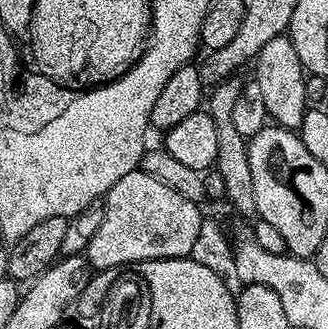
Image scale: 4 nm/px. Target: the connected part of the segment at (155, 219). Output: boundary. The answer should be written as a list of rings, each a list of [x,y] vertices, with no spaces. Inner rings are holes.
[[[143,169],[126,173],[126,177],[122,177],[122,181],[115,183],[103,196],[102,206],[102,226],[98,228],[98,233],[94,233],[94,241],[90,241],[86,252],[89,268],[111,271],[121,269],[127,263],[135,265],[151,259],[183,259],[190,256],[202,220],[201,208],[194,201],[182,197],[182,193],[174,193],[170,185],[162,185],[158,177],[150,177]]]

